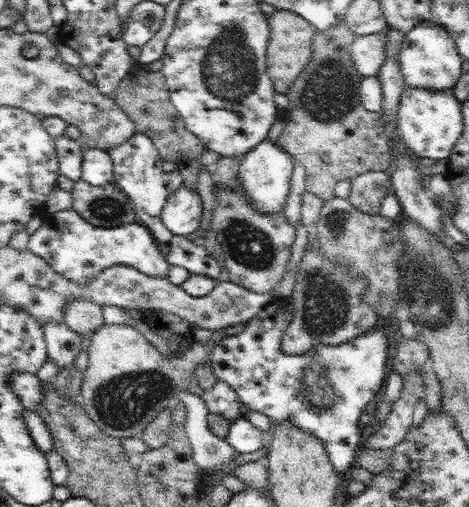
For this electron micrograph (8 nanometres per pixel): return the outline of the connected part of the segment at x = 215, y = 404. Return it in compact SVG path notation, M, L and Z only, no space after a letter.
M221 379L209 390L203 392L196 390L196 394L204 400L204 404L210 413L224 415L226 419L230 419L230 422L242 416L238 395Z

